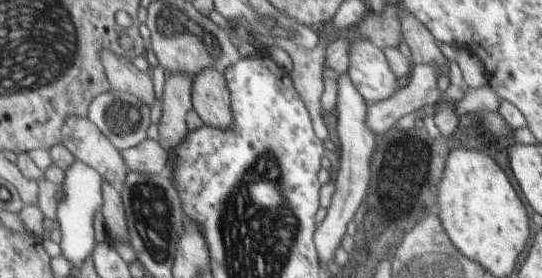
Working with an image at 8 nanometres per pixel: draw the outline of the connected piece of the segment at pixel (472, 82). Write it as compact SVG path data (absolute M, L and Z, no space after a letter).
M436 42L447 61L454 61L458 66L465 87L478 88L488 85L483 65L476 56L470 55L463 48L453 48Z

